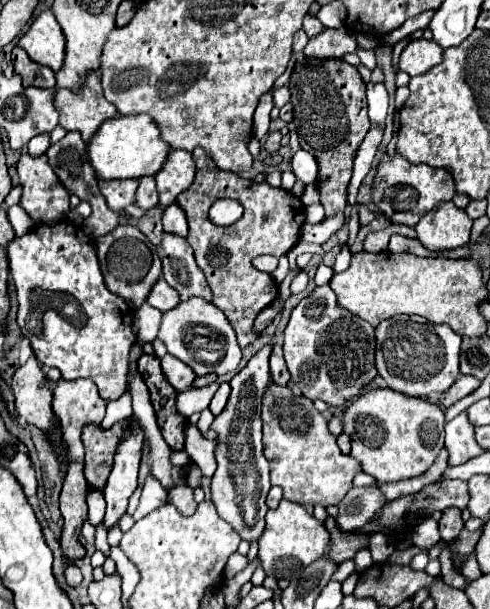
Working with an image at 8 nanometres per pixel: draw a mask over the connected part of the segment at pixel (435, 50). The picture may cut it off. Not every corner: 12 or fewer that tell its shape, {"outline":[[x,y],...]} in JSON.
{"outline":[[415,39],[403,49],[399,69],[413,77],[439,65],[443,49]]}

